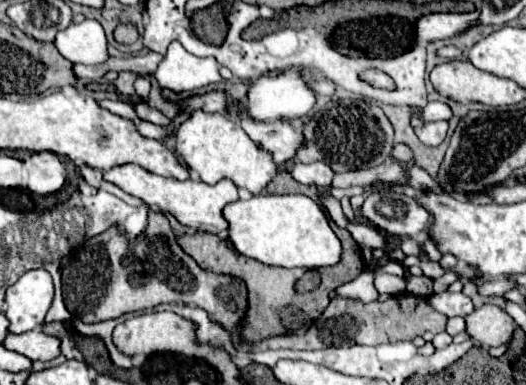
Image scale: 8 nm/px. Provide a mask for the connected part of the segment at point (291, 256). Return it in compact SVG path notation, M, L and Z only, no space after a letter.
M257 194L225 206L223 218L229 222L229 240L243 256L283 268L333 266L341 256L341 242L315 200L301 194Z

